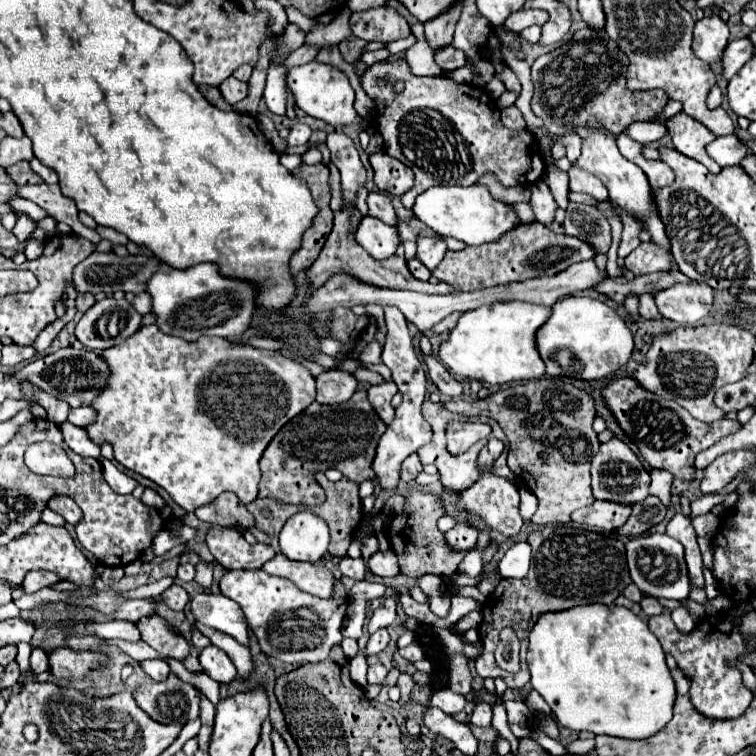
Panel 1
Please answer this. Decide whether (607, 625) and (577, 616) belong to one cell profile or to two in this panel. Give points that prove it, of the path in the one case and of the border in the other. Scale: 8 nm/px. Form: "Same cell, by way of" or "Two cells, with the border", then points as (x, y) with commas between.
Same cell, by way of (593, 617)

